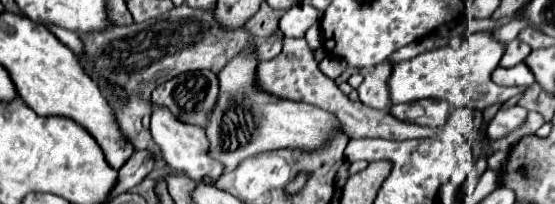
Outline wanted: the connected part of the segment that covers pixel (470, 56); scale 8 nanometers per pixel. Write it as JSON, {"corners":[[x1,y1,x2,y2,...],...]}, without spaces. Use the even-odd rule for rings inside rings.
{"corners":[[490,31,472,33,464,39,450,41,446,47,438,47,416,55,410,61,394,65,390,77,390,99,396,103,410,103,418,99,444,99,452,107,474,107,484,111,490,105,504,103,514,95,520,95,520,87,500,87,492,83,492,71,498,67,506,45,496,41]]}

